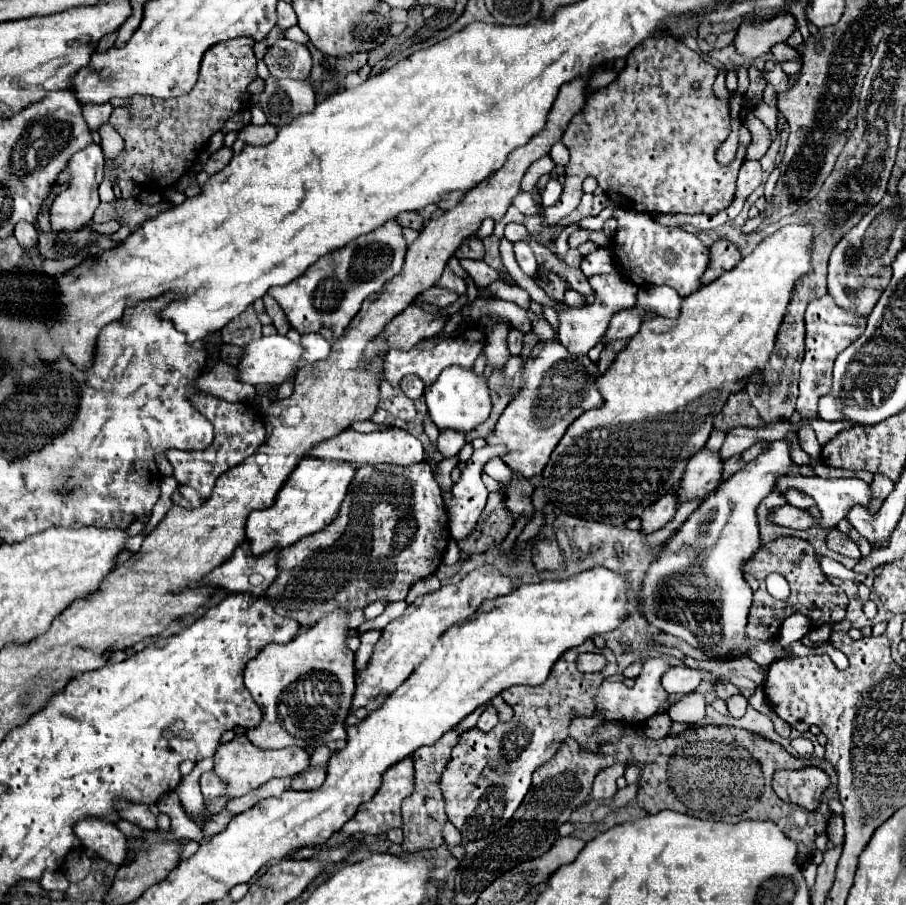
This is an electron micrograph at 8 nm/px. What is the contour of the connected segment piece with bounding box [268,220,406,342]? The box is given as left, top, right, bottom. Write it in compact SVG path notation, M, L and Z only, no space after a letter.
M390 220L378 230L360 236L332 254L322 256L300 278L286 286L274 286L268 290L268 294L282 306L292 328L296 328L300 334L318 332L328 342L334 342L358 314L362 302L370 294L378 294L382 286L400 272L406 254L402 230L404 226L398 220Z

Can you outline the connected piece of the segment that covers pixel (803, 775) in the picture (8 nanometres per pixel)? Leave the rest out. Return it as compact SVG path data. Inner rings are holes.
M820 768L778 770L774 774L772 786L782 800L798 804L806 810L816 810L822 792L828 786L828 776Z

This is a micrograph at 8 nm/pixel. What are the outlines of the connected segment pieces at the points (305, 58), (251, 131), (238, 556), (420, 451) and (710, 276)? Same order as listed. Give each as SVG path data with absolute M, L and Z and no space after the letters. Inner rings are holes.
M280 38L266 52L266 66L276 78L308 80L312 72L312 56L304 44Z
M250 124L250 126L246 126L246 128L240 130L240 134L238 134L232 150L234 152L242 152L242 148L246 144L270 144L276 138L276 132L278 130L272 124L264 124L264 126Z
M246 542L226 560L220 568L212 570L204 582L224 588L228 592L250 592L252 596L266 594L268 586L278 576L278 556L280 548L274 548L262 556L258 556L258 564L246 564ZM270 560L270 564L268 564ZM274 560L274 564L272 564ZM258 572L258 578L256 578Z
M348 428L346 432L324 440L322 444L316 444L314 450L310 450L308 456L316 456L316 458L324 458L324 460L348 460L348 462L356 462L356 464L398 464L398 466L410 466L416 462L424 460L424 448L422 442L412 436L406 430L394 428L394 430L384 430L384 432L370 432L370 434L360 434L352 428Z
M720 238L716 240L712 246L710 246L710 266L706 270L706 274L702 276L702 284L708 284L712 280L716 280L722 272L726 270L732 270L738 262L740 262L740 248L726 240L726 238Z

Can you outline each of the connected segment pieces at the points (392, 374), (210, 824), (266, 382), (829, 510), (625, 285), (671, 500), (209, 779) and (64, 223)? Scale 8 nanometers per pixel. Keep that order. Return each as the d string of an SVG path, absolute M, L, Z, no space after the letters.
M468 326L462 334L458 336L446 336L446 334L440 334L438 336L438 342L430 348L418 348L418 346L412 346L410 350L400 350L400 348L392 348L388 354L386 354L386 362L384 362L384 378L392 384L392 386L398 386L398 382L406 376L406 374L416 374L424 386L432 386L436 382L436 378L440 376L440 372L448 366L460 366L460 368L466 368L470 370L476 362L476 358L480 356L480 350L484 348L484 338L482 338L482 330L478 326Z
M222 810L220 814L214 814L214 816L210 816L206 822L204 822L204 826L202 826L202 832L204 832L204 836L208 838L208 836L214 836L214 834L218 834L218 832L222 832L224 828L226 828L226 824L232 820L232 812L228 812L228 810Z
M262 336L244 348L238 378L252 386L280 386L294 376L302 352L302 344L292 344L286 336Z
M784 476L778 480L776 488L778 492L784 492L786 488L796 488L812 496L820 506L820 526L824 528L834 528L854 504L860 504L864 508L872 504L872 484L860 478L824 480L818 476Z
M618 272L596 274L590 278L590 284L596 292L596 300L592 304L588 304L584 308L574 308L563 303L563 306L556 310L559 318L558 340L562 346L566 346L570 354L576 356L587 354L604 336L612 316L620 310L632 308L636 304L636 294L638 294L638 286L630 284L630 280L626 280Z
M668 492L666 496L662 496L662 500L654 502L650 508L646 508L642 512L642 532L650 534L656 532L660 528L664 528L676 514L678 510L678 496L674 496L674 492Z
M212 770L202 774L200 786L202 786L202 794L204 794L206 802L214 802L214 800L226 796L226 782L218 780L218 776Z
M88 144L86 148L78 150L70 162L68 162L68 188L56 196L56 200L50 206L50 222L52 230L78 230L84 224L88 224L94 216L94 210L98 206L98 186L102 182L104 172L104 154L98 144Z

